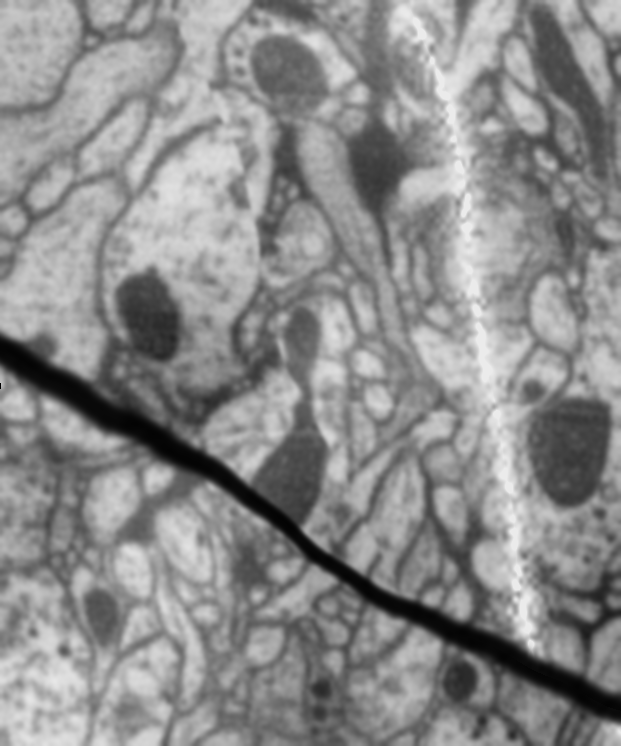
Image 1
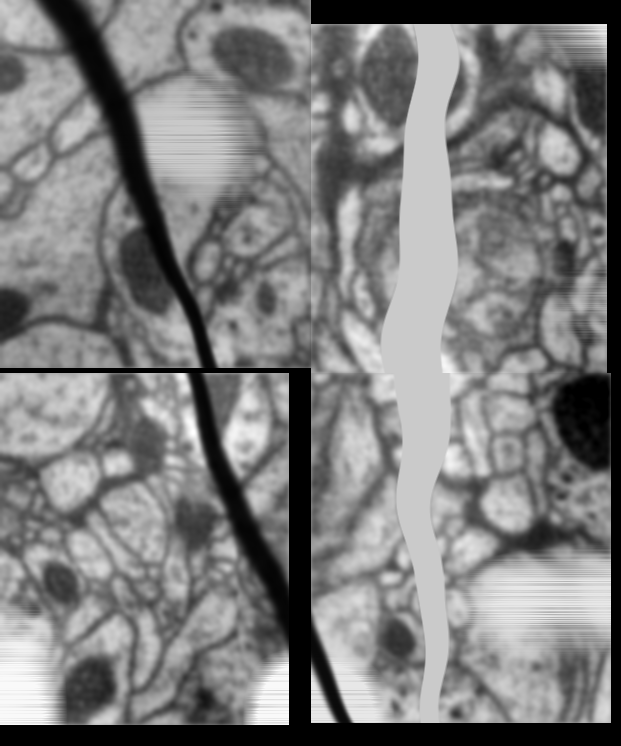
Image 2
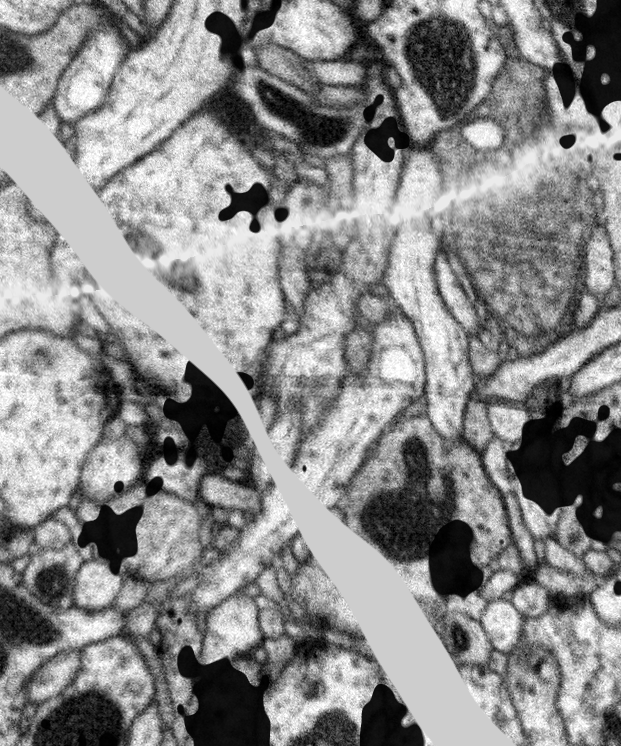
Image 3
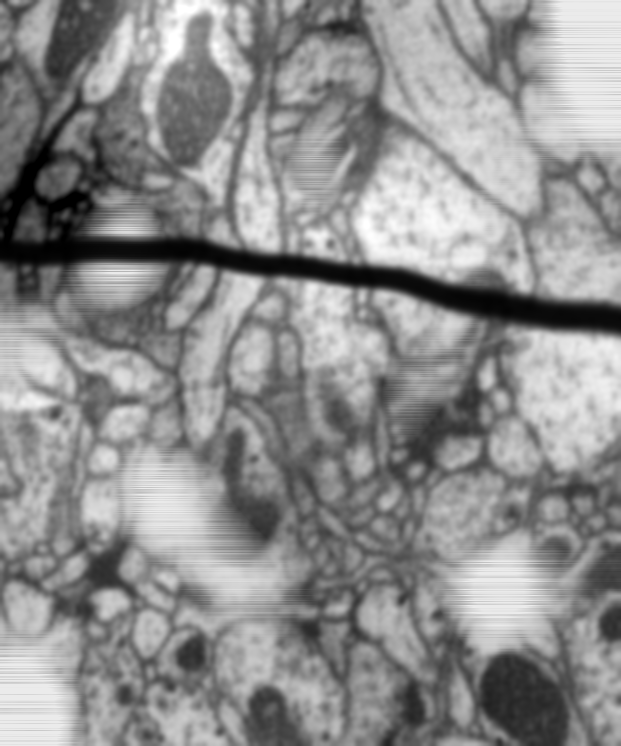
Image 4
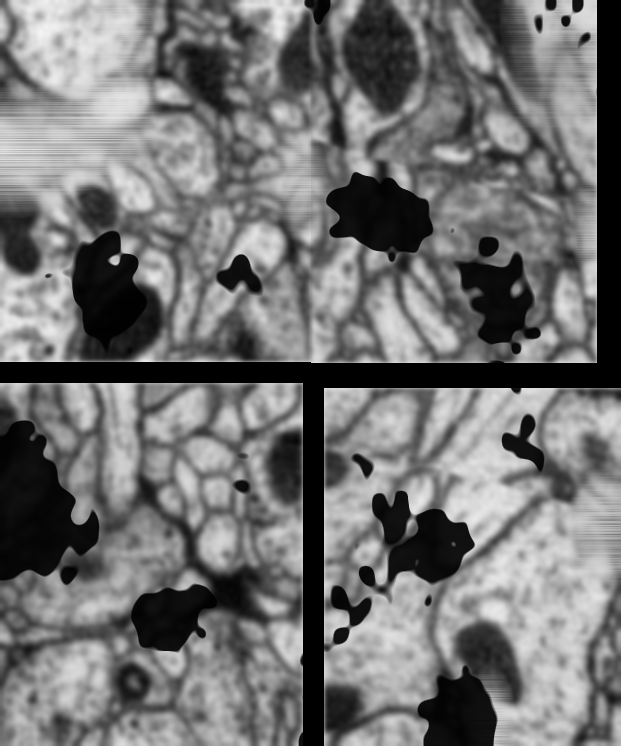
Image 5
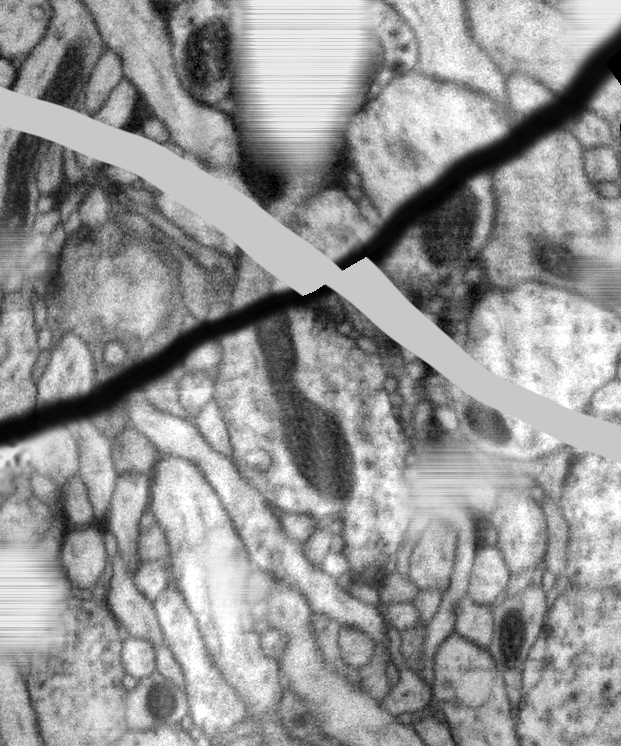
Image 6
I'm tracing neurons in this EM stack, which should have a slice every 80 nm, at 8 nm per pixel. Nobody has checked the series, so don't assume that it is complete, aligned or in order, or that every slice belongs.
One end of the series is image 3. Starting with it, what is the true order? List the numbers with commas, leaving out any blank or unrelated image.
3, 4, 5, 2, 1, 6

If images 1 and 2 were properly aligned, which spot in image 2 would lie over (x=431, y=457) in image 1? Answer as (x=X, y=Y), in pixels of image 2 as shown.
(x=383, y=421)

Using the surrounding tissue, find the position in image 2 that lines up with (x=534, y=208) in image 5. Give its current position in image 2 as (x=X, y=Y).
(x=533, y=225)

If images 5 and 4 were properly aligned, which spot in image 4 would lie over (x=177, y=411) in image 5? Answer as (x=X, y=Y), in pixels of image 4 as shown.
(x=148, y=376)

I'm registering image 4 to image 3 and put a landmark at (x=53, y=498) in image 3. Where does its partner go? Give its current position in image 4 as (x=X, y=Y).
(x=559, y=465)

